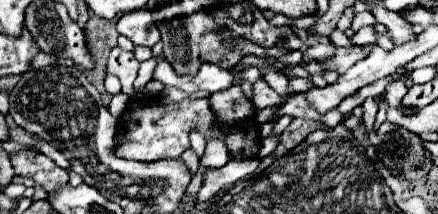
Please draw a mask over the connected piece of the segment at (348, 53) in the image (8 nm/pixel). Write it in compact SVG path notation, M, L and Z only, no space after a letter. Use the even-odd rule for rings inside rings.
M362 46L362 48L336 48L336 52L328 60L320 62L320 66L322 66L322 70L332 70L332 72L344 74L350 68L350 64L356 64L358 58L364 58L366 52L370 52L370 48L372 46Z

